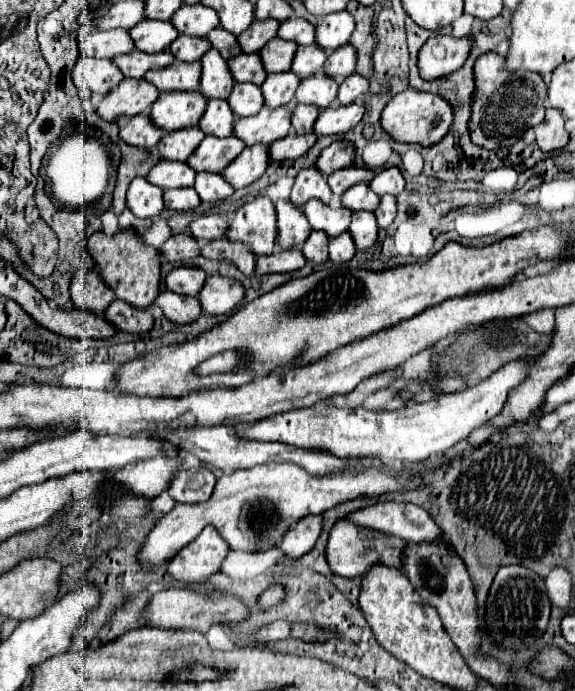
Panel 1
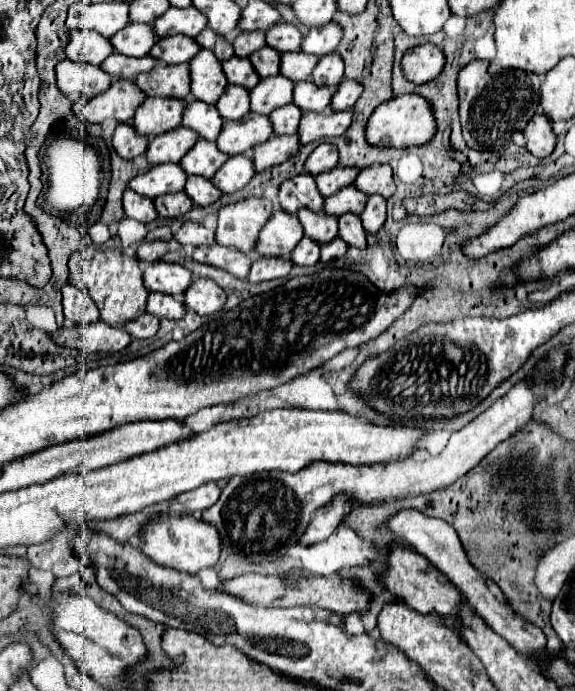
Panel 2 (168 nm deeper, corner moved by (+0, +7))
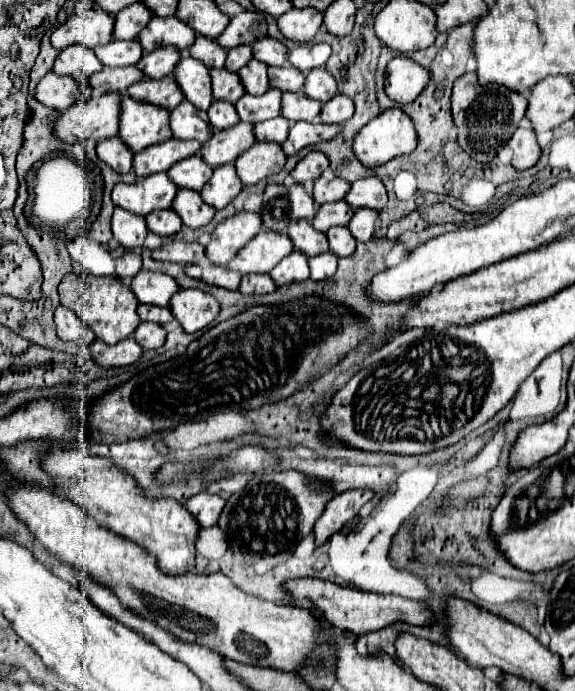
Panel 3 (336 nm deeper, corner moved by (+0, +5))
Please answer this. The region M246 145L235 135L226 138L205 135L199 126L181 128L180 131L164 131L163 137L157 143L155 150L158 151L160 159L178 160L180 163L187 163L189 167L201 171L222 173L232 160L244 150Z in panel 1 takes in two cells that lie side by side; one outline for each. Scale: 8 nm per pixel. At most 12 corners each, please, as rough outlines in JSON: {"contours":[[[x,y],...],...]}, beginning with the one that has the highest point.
{"contours":[[[199,126],[164,131],[160,159],[186,163],[205,136]],[[206,135],[189,167],[222,173],[246,145],[235,135]]]}

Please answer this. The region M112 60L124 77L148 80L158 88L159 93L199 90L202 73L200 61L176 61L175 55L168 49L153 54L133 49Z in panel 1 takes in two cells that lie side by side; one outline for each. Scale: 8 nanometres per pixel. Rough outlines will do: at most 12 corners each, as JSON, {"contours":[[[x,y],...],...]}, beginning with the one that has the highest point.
{"contours":[[[133,49],[112,60],[124,77],[138,81],[149,69],[170,66],[168,49],[153,54]],[[200,61],[152,68],[144,80],[159,93],[199,90]]]}

